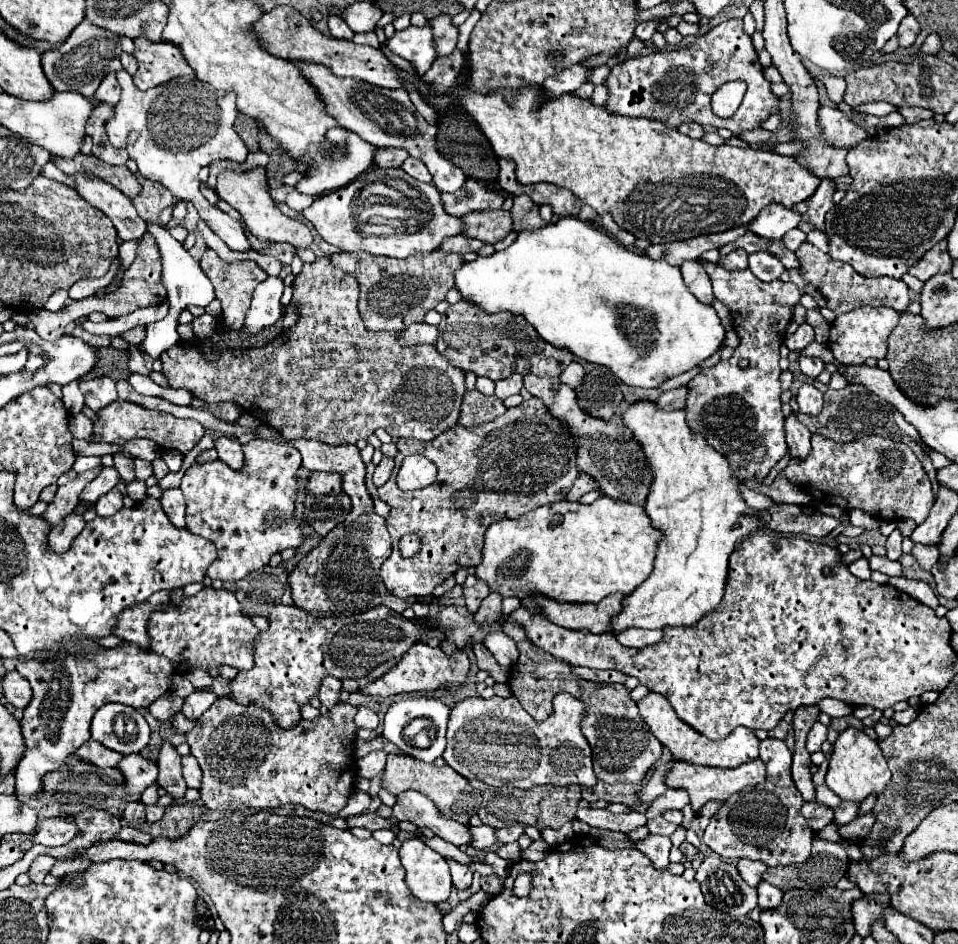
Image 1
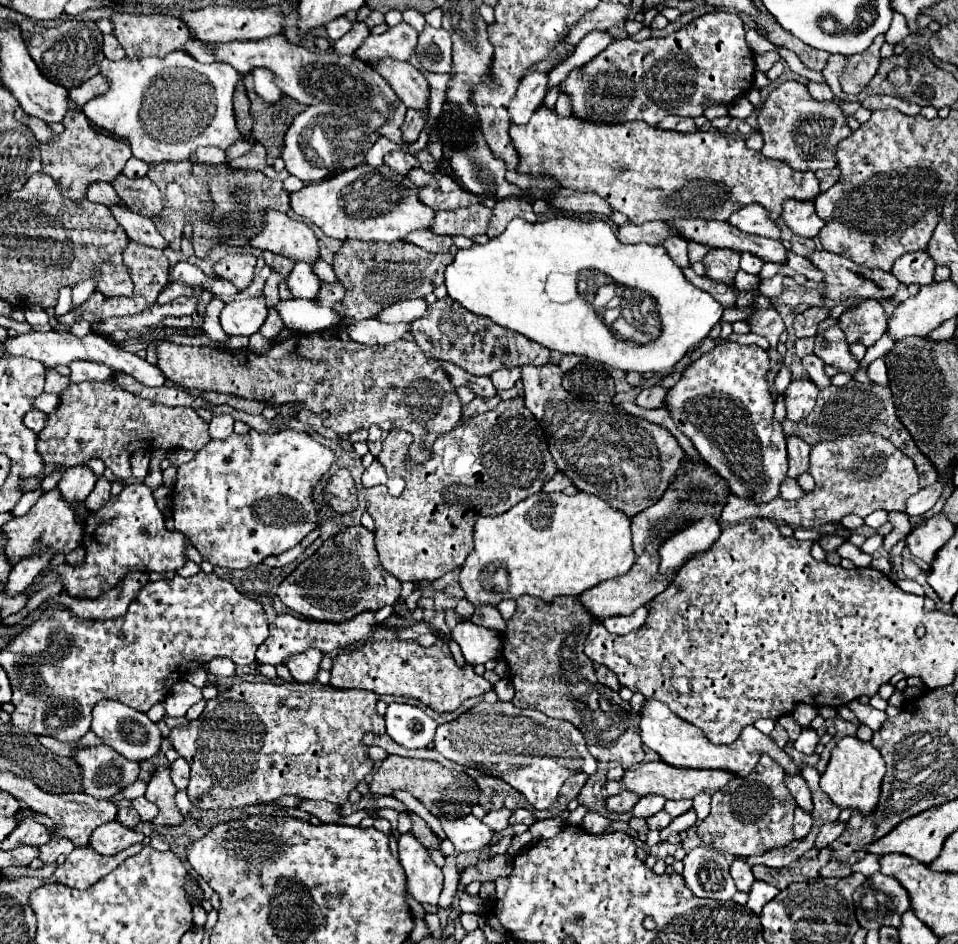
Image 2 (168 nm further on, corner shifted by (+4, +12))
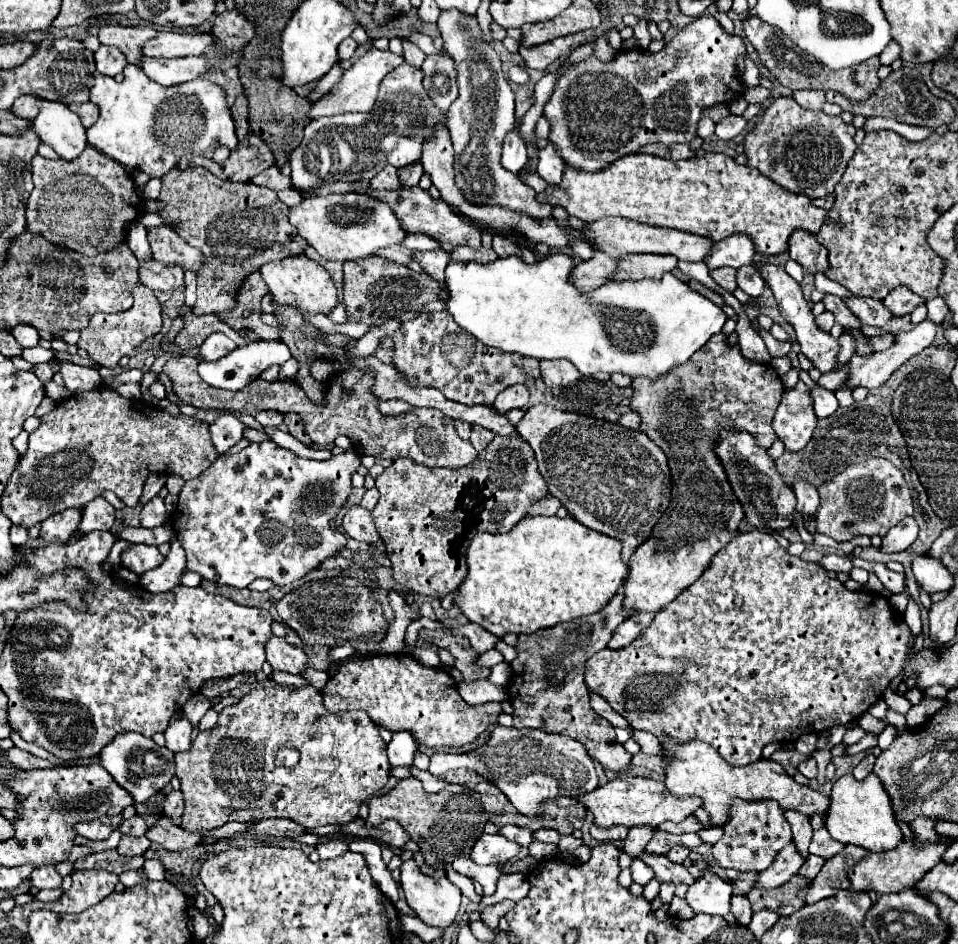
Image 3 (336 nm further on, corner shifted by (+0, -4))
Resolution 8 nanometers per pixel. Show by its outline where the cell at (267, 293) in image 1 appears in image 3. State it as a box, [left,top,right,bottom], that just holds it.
[199,332,233,360]

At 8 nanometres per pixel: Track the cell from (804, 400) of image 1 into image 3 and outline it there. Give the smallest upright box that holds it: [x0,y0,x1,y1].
[773,382,817,452]

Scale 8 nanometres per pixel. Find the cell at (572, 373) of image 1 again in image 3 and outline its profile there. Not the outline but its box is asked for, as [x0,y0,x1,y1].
[541,360,581,386]

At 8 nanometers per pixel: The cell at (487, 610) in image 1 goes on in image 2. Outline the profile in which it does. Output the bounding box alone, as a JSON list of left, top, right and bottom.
[471,608,505,634]

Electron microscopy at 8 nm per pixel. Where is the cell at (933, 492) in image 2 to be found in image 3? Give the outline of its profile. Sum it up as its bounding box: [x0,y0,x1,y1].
[883,516,917,552]

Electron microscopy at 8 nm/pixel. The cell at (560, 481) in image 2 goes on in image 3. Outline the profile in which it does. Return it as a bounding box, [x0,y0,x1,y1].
[529,496,561,516]

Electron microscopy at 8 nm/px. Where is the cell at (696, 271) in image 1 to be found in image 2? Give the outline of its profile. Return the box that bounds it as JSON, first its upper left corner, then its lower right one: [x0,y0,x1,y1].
[663,236,689,268]

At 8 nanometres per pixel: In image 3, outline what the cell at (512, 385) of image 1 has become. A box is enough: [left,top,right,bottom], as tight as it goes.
[495,384,529,412]

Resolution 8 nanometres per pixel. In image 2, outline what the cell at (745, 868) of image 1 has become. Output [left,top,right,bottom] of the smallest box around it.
[731,858,753,892]

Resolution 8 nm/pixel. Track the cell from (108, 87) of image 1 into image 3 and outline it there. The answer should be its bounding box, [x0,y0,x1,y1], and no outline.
[69,102,99,128]

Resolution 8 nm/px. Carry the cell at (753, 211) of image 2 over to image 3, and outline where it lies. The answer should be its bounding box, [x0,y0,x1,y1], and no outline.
[705,234,755,270]

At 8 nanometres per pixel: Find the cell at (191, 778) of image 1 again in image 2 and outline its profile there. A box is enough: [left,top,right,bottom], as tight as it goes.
[171,758,189,790]

